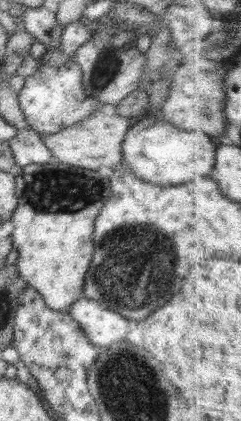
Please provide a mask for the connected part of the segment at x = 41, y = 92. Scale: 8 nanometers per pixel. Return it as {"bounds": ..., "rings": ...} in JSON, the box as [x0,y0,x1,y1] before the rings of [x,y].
{"bounds":[18,59,102,137],"rings":[[[42,59],[37,61],[36,73],[26,79],[24,87],[18,93],[18,104],[28,128],[44,137],[86,120],[102,104],[82,86],[82,71],[75,60],[70,60],[64,67],[50,67],[41,61]]]}

